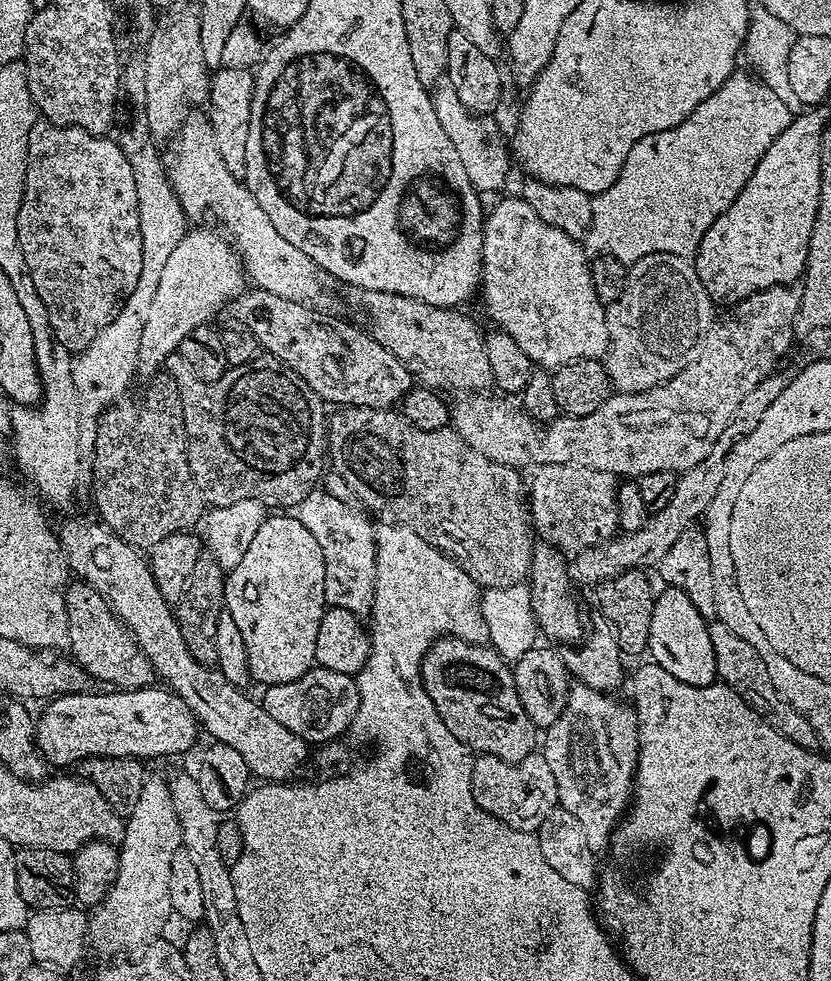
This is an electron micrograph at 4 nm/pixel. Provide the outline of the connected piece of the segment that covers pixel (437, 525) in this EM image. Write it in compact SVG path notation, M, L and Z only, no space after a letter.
M340 406L334 412L326 427L330 468L344 479L345 486L380 524L402 524L416 529L441 552L453 557L481 589L514 586L528 580L534 532L526 507L526 484L520 481L517 469L486 458L486 454L474 450L451 427L422 430L399 411L382 408Z

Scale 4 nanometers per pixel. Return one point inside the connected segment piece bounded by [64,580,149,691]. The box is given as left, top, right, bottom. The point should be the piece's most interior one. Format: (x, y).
(92, 630)

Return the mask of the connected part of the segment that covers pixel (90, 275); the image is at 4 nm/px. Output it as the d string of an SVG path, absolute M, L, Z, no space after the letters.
M43 118L37 119L28 139L28 165L24 171L24 193L16 215L16 225L22 258L26 258L28 278L34 290L38 290L38 298L42 298L42 302L48 308L50 326L56 341L70 354L86 350L86 346L90 346L90 342L94 342L94 338L98 338L98 334L102 334L102 330L106 330L106 326L114 322L122 306L134 294L134 286L137 285L139 274L142 273L144 235L139 229L138 193L135 190L130 162L127 161L119 143L108 136L95 136L81 128L67 128L61 124L52 124Z

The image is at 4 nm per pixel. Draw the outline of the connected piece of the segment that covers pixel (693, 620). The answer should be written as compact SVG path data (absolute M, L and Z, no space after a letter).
M665 587L665 592L657 595L653 602L653 616L647 651L652 652L651 659L666 674L674 674L678 682L686 682L690 686L710 686L717 683L716 659L714 646L710 642L709 621L699 612L698 607L683 590Z

